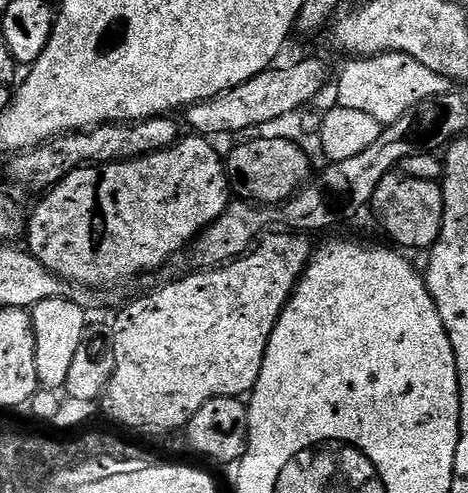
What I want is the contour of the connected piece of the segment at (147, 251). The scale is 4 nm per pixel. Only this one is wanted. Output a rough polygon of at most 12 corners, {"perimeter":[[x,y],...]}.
{"perimeter":[[205,136],[82,166],[27,250],[94,288],[157,270],[229,207]]}

